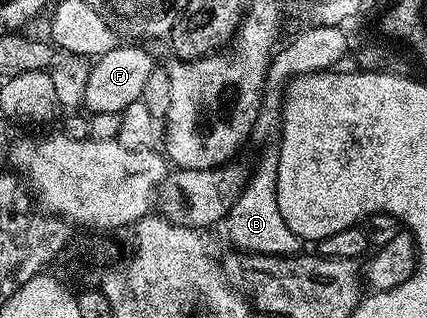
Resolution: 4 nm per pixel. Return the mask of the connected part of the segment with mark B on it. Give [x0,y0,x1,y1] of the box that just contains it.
[224,100,303,257]

